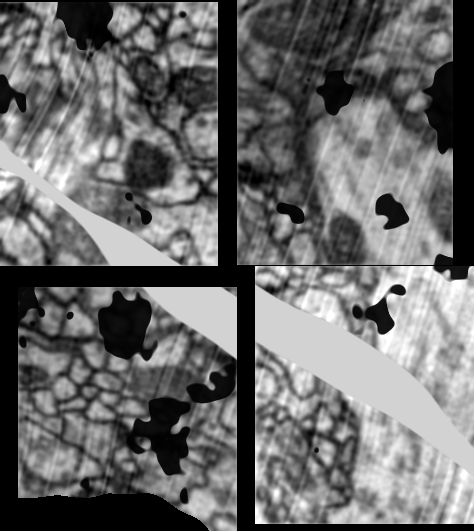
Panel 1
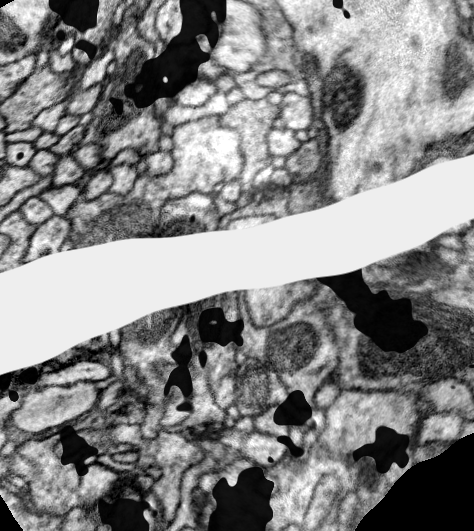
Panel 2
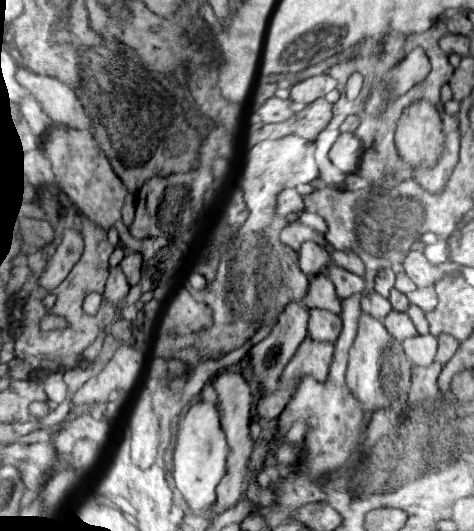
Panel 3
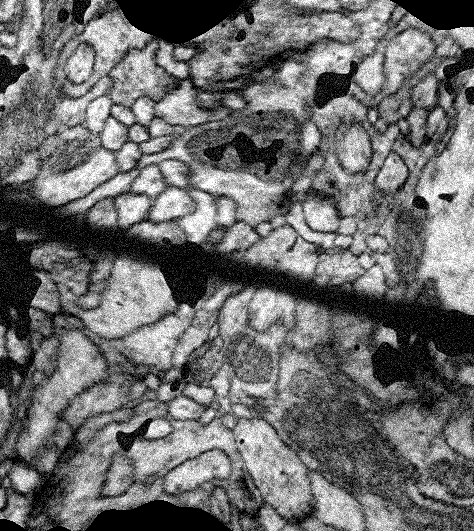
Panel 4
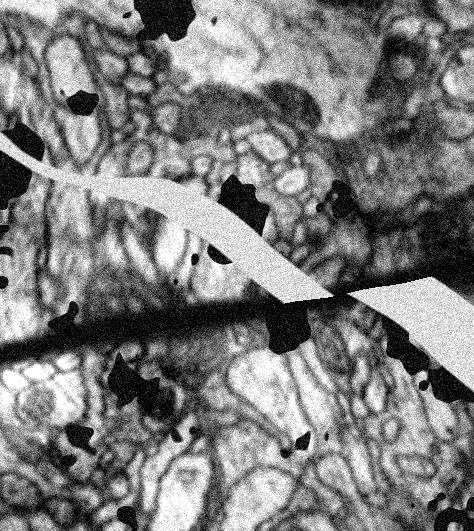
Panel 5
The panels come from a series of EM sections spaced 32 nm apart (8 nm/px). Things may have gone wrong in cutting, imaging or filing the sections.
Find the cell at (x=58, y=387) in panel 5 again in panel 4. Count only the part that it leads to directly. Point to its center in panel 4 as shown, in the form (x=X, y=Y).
(x=70, y=169)

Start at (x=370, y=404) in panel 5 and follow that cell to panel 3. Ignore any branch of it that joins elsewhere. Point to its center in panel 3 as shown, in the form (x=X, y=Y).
(x=115, y=287)

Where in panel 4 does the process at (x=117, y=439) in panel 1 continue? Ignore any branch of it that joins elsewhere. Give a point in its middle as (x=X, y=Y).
(x=137, y=74)

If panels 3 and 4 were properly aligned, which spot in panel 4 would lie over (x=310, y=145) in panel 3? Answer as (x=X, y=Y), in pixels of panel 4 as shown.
(x=314, y=249)

